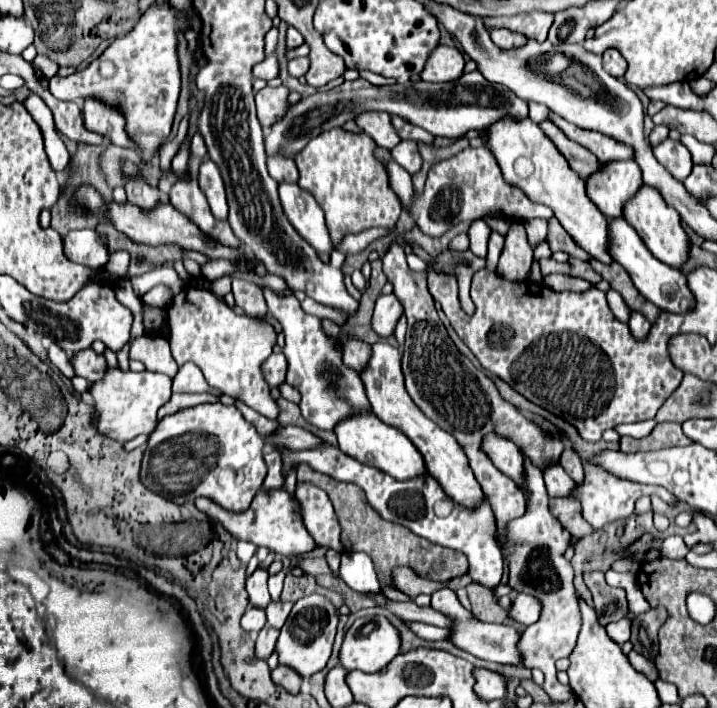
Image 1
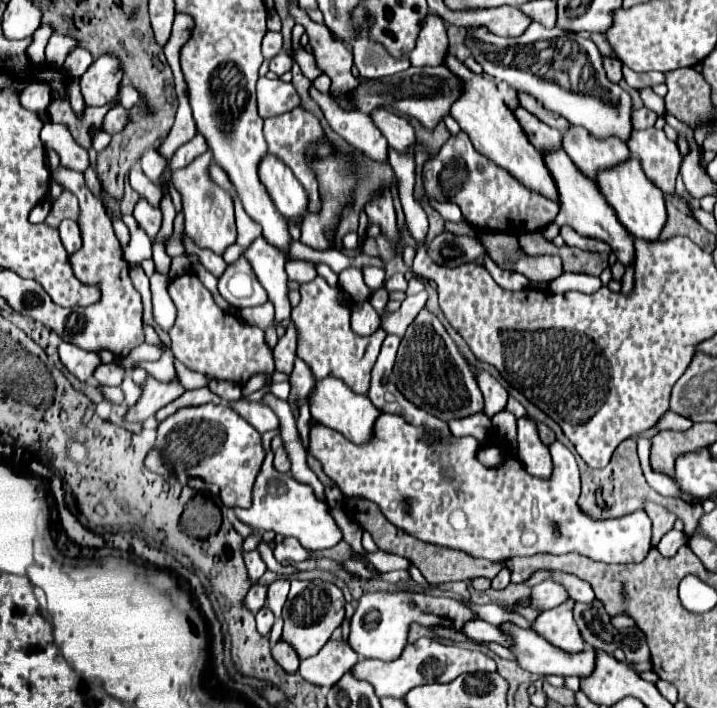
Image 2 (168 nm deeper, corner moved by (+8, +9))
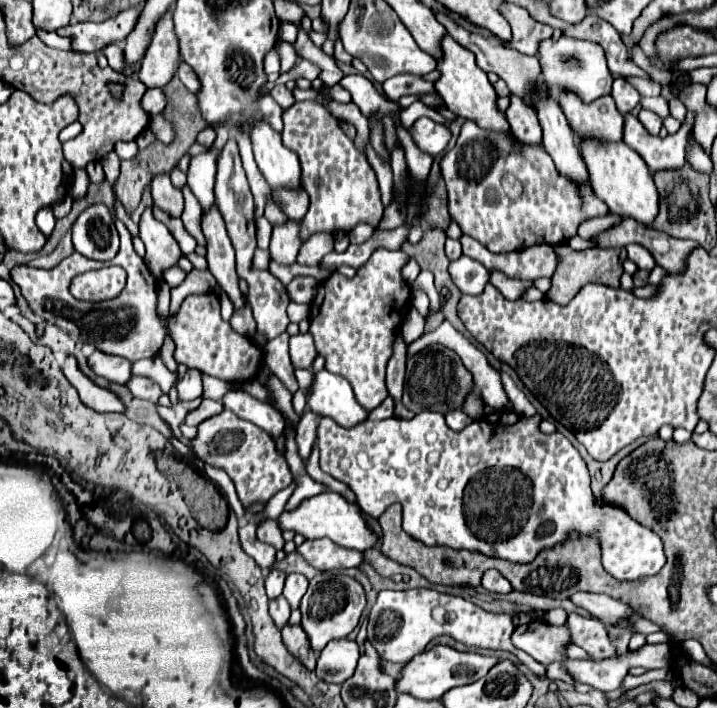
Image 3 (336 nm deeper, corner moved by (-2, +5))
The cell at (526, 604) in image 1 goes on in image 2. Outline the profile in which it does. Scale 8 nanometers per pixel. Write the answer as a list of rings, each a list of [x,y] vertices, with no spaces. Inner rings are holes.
[[[545,580],[545,582],[531,588],[529,604],[531,604],[531,608],[543,612],[553,606],[559,606],[561,602],[565,602],[565,598],[569,598],[569,594],[565,592],[565,588],[561,584]]]

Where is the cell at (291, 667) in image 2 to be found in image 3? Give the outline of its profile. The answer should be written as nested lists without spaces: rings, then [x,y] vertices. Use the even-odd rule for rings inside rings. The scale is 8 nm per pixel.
[[[285,624],[285,626],[281,628],[281,634],[283,634],[283,642],[285,642],[285,646],[291,650],[291,654],[295,654],[309,670],[315,670],[317,654],[315,654],[315,650],[311,648],[309,638],[307,638],[305,630],[301,628],[301,624],[297,624],[297,626]]]

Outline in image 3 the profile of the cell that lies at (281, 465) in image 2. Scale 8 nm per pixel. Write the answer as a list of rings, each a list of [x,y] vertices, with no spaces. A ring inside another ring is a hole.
[[[305,410],[301,414],[301,420],[297,424],[297,446],[299,446],[299,456],[303,460],[309,458],[309,454],[311,454],[311,450],[315,446],[319,420],[321,420],[321,416],[315,414],[315,412],[311,412],[311,410]]]

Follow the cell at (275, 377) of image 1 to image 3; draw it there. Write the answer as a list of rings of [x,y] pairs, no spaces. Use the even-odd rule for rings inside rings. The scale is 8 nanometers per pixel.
[[[309,332],[291,336],[289,338],[289,354],[291,354],[291,362],[295,368],[311,368],[315,356],[317,356],[313,336]]]

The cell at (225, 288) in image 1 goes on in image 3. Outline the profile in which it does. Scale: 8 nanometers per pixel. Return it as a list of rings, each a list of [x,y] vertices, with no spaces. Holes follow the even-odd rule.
[[[159,176],[153,178],[151,182],[151,196],[153,196],[153,204],[159,206],[161,210],[165,210],[167,214],[175,214],[181,216],[184,210],[184,197],[179,188],[175,188],[169,180],[169,176]]]

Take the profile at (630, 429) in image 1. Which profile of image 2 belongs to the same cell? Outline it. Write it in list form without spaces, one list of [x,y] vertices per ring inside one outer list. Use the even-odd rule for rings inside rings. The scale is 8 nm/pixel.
[[[665,412],[665,414],[657,420],[657,424],[655,424],[653,428],[655,428],[655,430],[665,430],[665,428],[669,428],[669,430],[687,430],[689,426],[693,426],[691,420],[679,416],[679,414],[675,414],[675,412]]]

